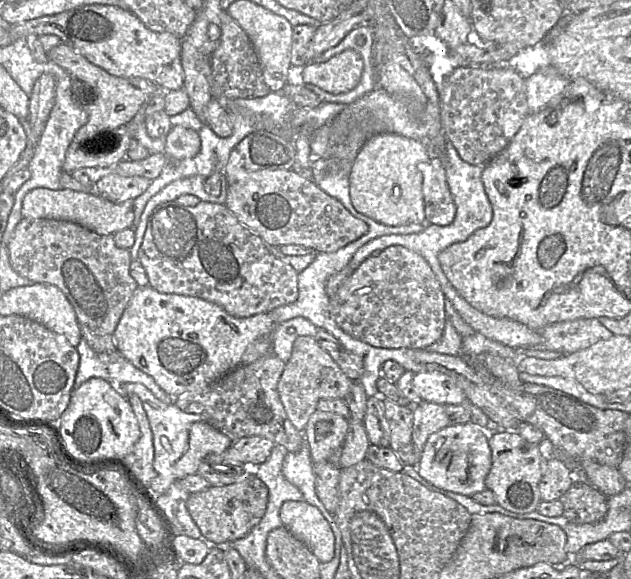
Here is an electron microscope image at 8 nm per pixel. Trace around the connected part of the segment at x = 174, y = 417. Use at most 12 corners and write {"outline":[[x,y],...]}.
{"outline":[[140,383],[118,386],[137,395],[153,435],[153,467],[168,474],[203,421],[164,403]]}

